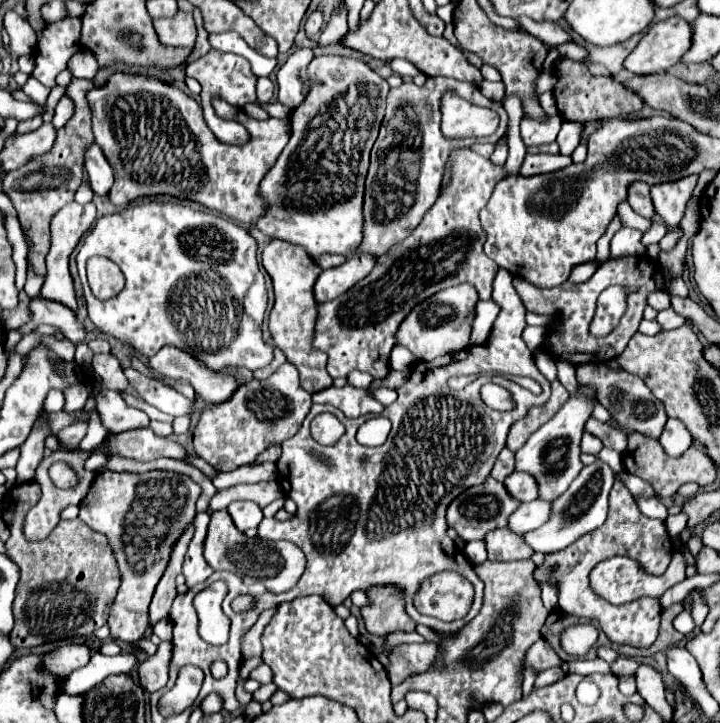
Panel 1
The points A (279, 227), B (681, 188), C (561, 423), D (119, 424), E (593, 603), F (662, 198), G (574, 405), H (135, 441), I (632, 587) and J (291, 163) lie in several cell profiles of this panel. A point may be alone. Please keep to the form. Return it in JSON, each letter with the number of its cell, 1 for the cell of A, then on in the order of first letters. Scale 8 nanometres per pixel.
{"A":1,"B":2,"C":3,"D":4,"E":5,"F":2,"G":3,"H":6,"I":7,"J":1}

